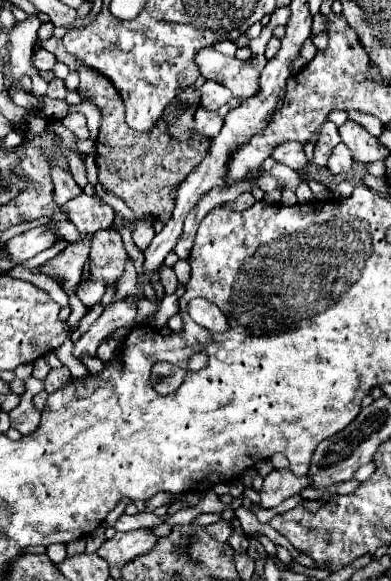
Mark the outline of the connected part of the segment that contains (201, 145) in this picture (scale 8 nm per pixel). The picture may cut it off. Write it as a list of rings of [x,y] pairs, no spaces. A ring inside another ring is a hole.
[[[55,36],[40,41],[39,46],[55,54],[55,58],[67,64],[71,72],[79,72],[79,94],[85,102],[91,102],[101,110],[101,126],[99,136],[95,140],[95,162],[99,182],[109,192],[119,196],[135,214],[151,214],[153,218],[167,222],[173,210],[173,202],[169,198],[171,186],[183,182],[183,178],[187,178],[187,174],[195,170],[195,166],[207,156],[211,144],[207,136],[199,136],[193,132],[193,114],[199,108],[199,90],[195,90],[193,86],[183,90],[177,96],[177,106],[173,110],[165,110],[151,132],[141,134],[125,124],[123,100],[119,98],[119,92],[111,88],[111,82],[107,82],[107,78],[95,74],[95,70],[79,66],[79,62],[75,62],[75,58],[65,52],[61,40]]]

